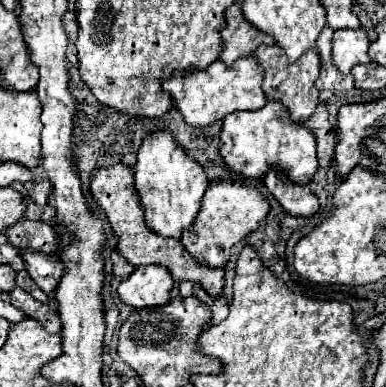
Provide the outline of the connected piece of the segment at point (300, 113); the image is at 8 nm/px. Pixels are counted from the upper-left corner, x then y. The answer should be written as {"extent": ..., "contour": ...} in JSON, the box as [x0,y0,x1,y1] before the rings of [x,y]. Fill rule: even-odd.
{"extent":[256,45,320,121],"contour":[[[262,45],[256,49],[258,63],[264,67],[264,83],[262,89],[268,97],[268,101],[280,101],[288,111],[292,121],[306,121],[318,103],[318,89],[316,79],[320,73],[320,55],[316,49],[308,49],[298,61],[286,61],[286,53],[282,53],[282,47],[278,45]],[[282,55],[282,63],[280,63]]]}

